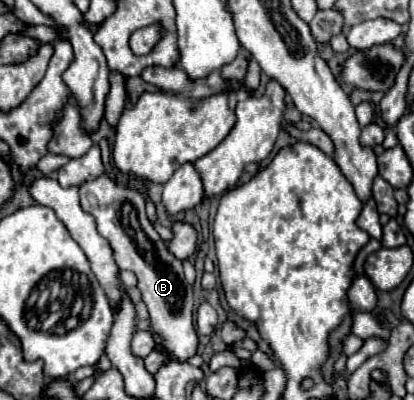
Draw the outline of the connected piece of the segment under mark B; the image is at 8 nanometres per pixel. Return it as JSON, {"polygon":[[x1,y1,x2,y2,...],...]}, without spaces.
{"polygon":[[101,174,99,178,83,182,79,186,79,194,81,194,83,210,89,212,95,218,99,234,109,240,109,244,115,252,115,260,117,260,119,268,121,270,131,270,139,278,139,290,143,292,143,300,149,308,151,326,163,338,163,346,173,356,177,356,179,360,187,360,189,356,193,356,197,352,197,332,195,332,195,326,193,326,193,290,191,290,189,282,183,276,181,260,175,258,169,252,169,246,161,240,161,236,155,232,153,224,149,222,149,218,145,214,145,200,141,198,141,194,137,190,119,188,107,174]]}

